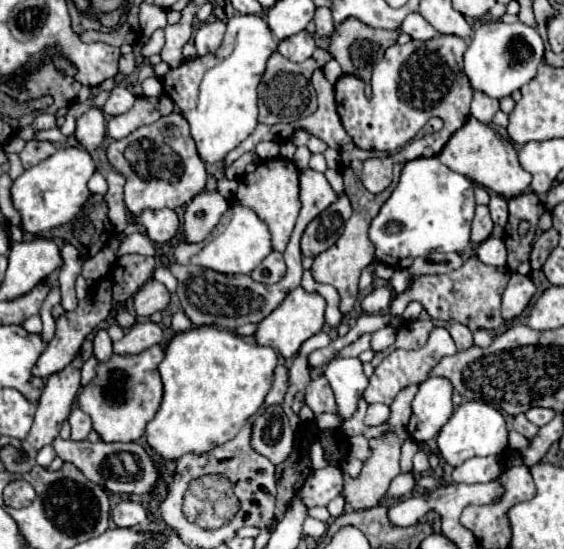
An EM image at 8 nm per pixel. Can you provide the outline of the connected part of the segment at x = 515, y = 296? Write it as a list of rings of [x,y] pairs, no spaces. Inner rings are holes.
[[[511,273],[509,285],[503,293],[503,305],[501,305],[501,315],[503,319],[515,319],[531,301],[535,295],[535,285],[529,275],[519,275]]]

